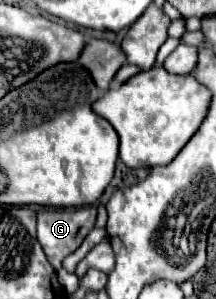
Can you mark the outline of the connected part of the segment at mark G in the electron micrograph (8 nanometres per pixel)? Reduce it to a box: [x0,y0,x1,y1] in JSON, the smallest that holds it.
[38,207,96,269]

